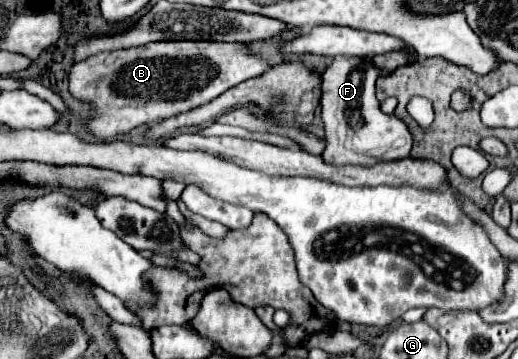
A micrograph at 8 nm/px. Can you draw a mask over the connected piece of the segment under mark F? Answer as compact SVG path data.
M335 56L323 72L321 116L325 118L325 160L335 164L363 164L405 158L411 152L411 134L397 118L379 110L375 82L381 70L367 56Z

